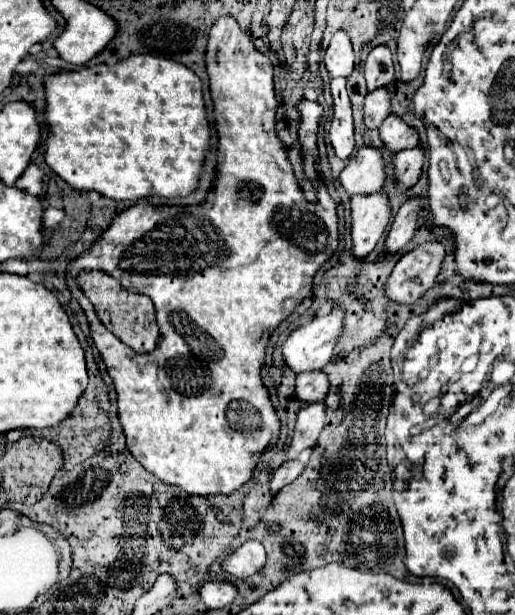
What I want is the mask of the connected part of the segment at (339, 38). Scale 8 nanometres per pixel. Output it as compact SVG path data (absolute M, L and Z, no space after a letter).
M337 31L325 51L325 67L331 77L349 77L355 67L351 39L345 31Z

